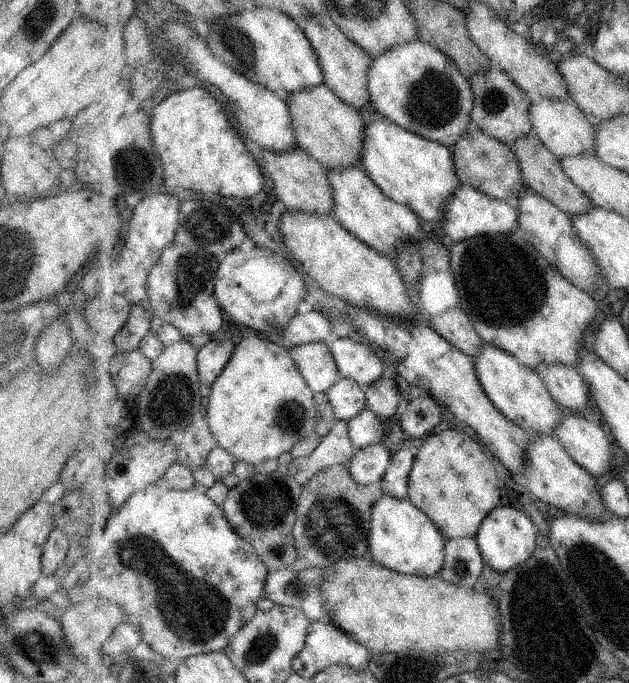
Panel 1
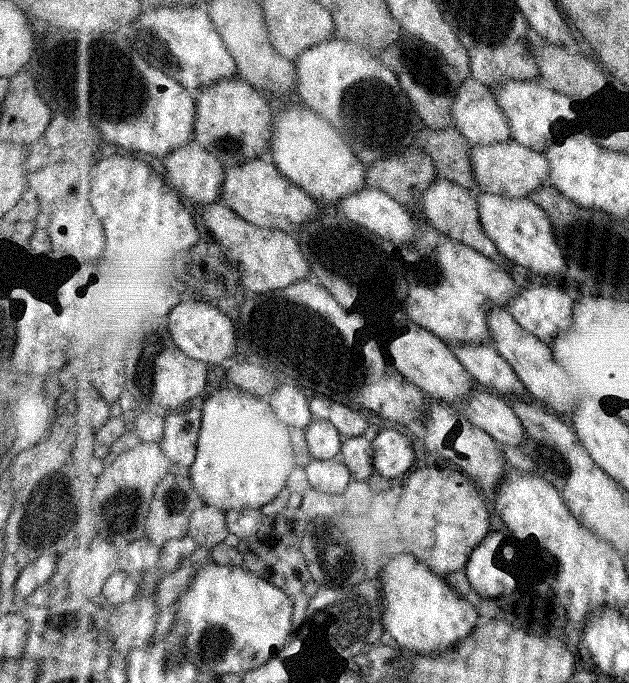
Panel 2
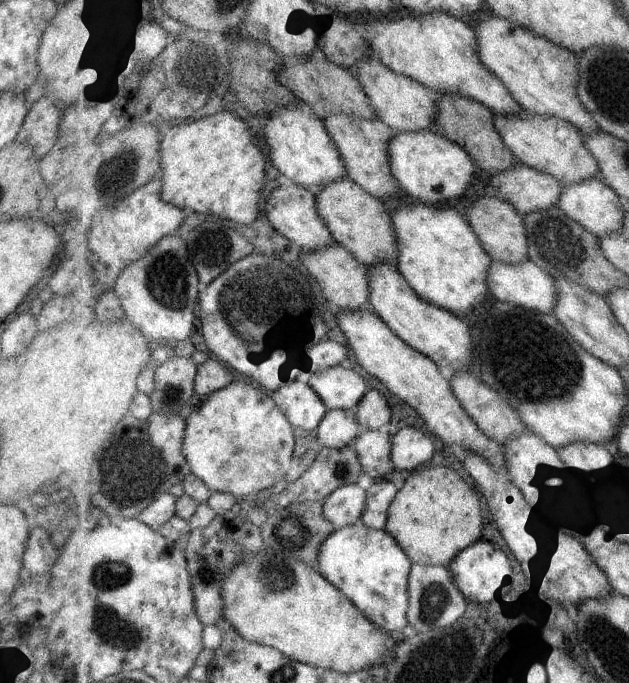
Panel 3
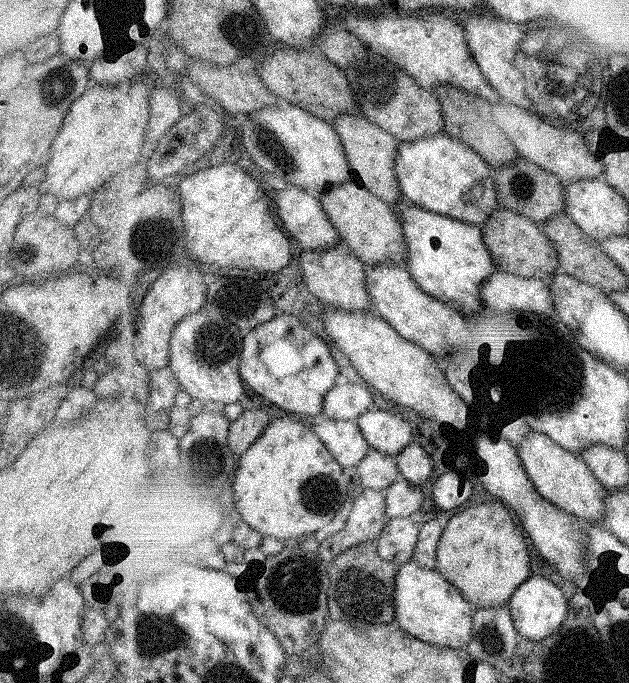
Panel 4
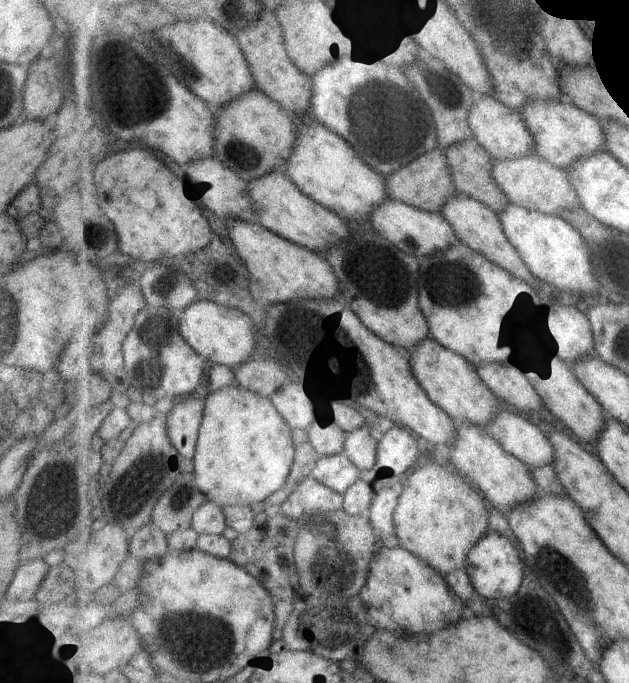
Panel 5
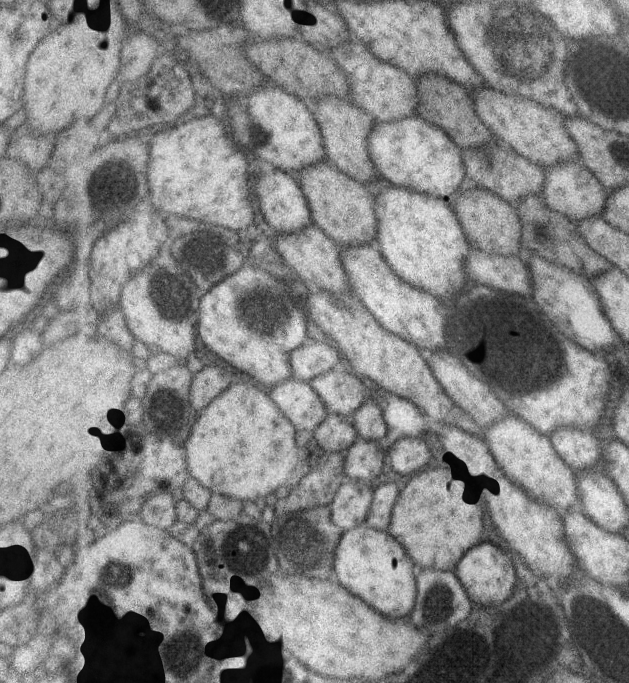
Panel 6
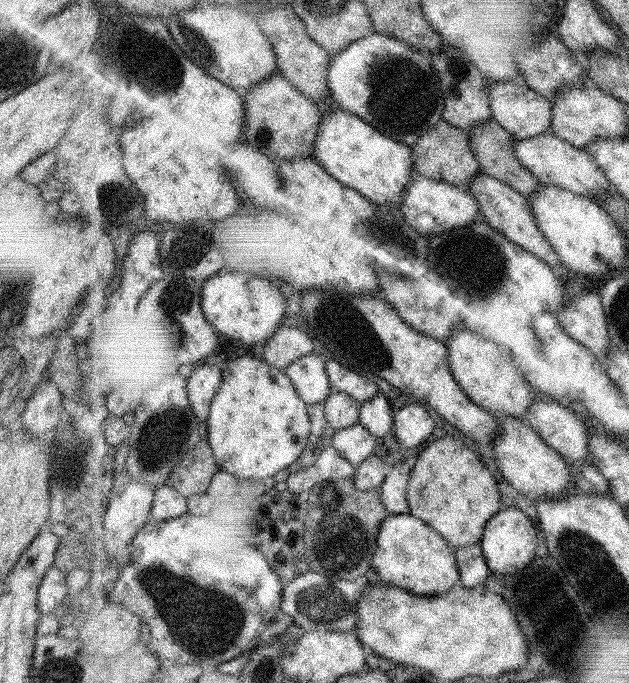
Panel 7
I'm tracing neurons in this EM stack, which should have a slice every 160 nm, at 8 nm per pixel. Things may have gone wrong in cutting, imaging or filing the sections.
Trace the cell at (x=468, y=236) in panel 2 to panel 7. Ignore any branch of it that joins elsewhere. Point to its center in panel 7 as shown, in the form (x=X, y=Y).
(x=509, y=211)

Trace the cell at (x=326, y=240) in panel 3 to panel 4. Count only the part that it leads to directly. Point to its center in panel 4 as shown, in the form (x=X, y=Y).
(x=302, y=212)

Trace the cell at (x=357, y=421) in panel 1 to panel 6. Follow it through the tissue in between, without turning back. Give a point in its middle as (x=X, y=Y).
(x=366, y=461)

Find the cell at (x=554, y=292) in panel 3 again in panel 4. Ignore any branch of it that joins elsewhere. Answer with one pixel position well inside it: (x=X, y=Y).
(x=504, y=293)

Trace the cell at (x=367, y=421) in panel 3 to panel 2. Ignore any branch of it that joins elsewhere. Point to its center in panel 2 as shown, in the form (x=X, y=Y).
(x=358, y=454)

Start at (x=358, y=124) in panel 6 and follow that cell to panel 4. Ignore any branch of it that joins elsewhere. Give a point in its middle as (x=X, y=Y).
(x=372, y=151)

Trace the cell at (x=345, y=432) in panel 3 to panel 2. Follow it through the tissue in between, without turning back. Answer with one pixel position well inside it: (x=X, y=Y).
(x=326, y=440)

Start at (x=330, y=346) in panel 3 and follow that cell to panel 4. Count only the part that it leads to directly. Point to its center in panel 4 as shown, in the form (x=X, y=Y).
(x=349, y=401)

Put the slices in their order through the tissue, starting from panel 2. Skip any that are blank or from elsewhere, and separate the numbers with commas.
2, 5, 7, 1, 4, 6, 3

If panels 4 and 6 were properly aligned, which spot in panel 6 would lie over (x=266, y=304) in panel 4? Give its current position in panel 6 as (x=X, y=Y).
(x=223, y=267)

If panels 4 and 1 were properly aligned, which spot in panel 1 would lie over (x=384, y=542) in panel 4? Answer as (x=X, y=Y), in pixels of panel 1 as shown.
(x=353, y=467)

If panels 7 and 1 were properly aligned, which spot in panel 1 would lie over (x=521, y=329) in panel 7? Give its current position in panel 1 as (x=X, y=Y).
(x=538, y=328)

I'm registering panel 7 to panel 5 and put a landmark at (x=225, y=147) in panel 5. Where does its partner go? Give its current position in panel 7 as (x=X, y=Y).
(x=228, y=115)

